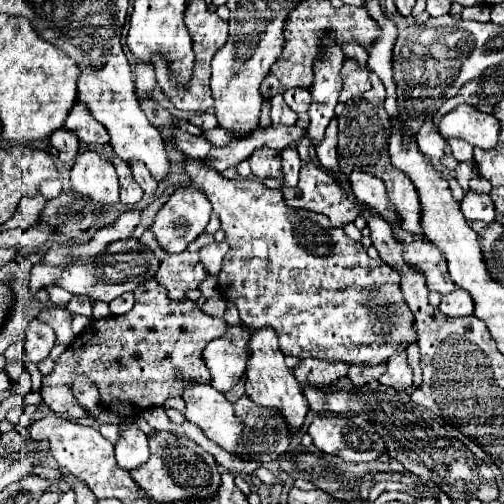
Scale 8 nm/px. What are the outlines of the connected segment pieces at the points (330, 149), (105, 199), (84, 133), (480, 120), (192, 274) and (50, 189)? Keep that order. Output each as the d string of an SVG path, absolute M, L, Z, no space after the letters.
M336 116L330 120L328 128L326 128L326 134L324 134L324 140L316 144L316 154L318 154L318 160L324 168L332 170L338 174L338 178L348 184L348 178L344 174L338 172L338 152L336 152L336 140L338 140L338 126L336 126Z
M88 150L80 154L70 170L72 190L80 196L90 198L94 204L116 204L118 202L118 176L108 158Z
M74 104L72 112L66 118L66 128L78 136L80 142L86 144L110 144L110 136L102 124L94 122L90 112L86 112L84 104Z
M460 104L440 118L438 132L442 138L460 138L478 148L494 148L500 134L500 124L492 114L478 112L470 104Z
M202 232L202 236L198 236L190 244L190 248L186 248L186 252L166 256L162 260L154 278L162 286L166 286L170 300L184 300L186 292L198 288L198 284L206 278L206 268L198 258L198 250L212 242L214 242L214 236L208 232Z
M44 180L42 184L40 184L40 194L48 200L48 198L52 198L52 196L56 196L56 194L60 194L62 192L62 184L60 184L60 180Z

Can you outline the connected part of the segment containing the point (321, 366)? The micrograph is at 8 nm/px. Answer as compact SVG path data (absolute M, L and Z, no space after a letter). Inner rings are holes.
M300 360L298 366L294 366L294 376L300 384L308 382L316 388L328 388L340 378L346 376L348 364L326 364L326 360Z

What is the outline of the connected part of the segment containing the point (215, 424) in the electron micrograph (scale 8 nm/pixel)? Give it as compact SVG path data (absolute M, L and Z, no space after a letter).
M190 384L184 388L182 398L186 402L186 420L196 424L220 448L234 452L242 434L242 424L224 394L210 384Z

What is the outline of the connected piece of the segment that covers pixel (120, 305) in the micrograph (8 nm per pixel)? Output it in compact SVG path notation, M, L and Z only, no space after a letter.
M126 292L126 294L118 296L118 300L112 300L112 302L110 302L110 310L112 310L114 316L130 312L132 306L134 306L134 294L132 294L132 292Z

